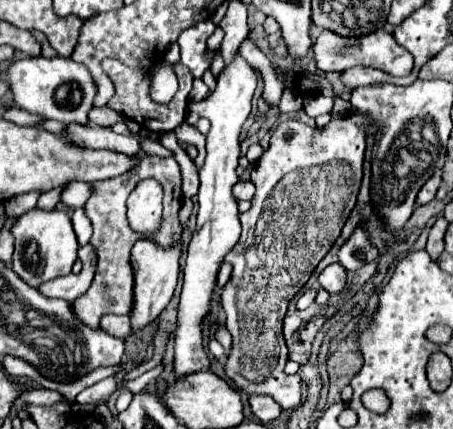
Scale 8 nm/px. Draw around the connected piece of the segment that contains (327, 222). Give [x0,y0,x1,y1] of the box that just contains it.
[221,112,377,410]

